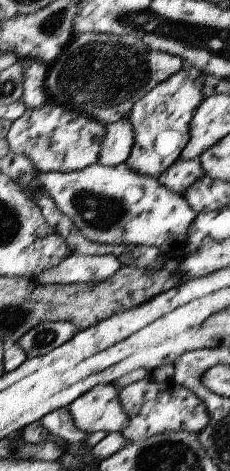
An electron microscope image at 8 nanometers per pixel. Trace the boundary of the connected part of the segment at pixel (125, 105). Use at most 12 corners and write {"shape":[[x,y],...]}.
{"shape":[[135,35],[74,36],[50,100],[108,125],[184,66]]}

